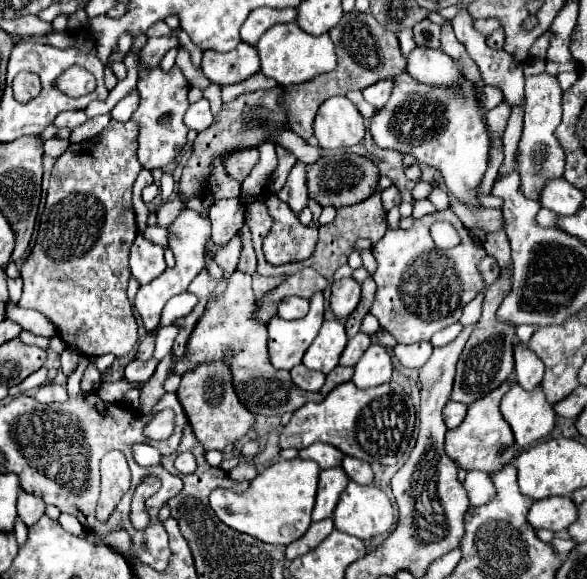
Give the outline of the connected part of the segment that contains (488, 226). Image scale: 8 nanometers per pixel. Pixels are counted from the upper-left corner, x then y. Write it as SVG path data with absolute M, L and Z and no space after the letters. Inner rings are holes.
M456 202L451 210L467 228L481 228L483 232L497 232L503 228L503 214L500 209L486 208L473 211L464 204Z

